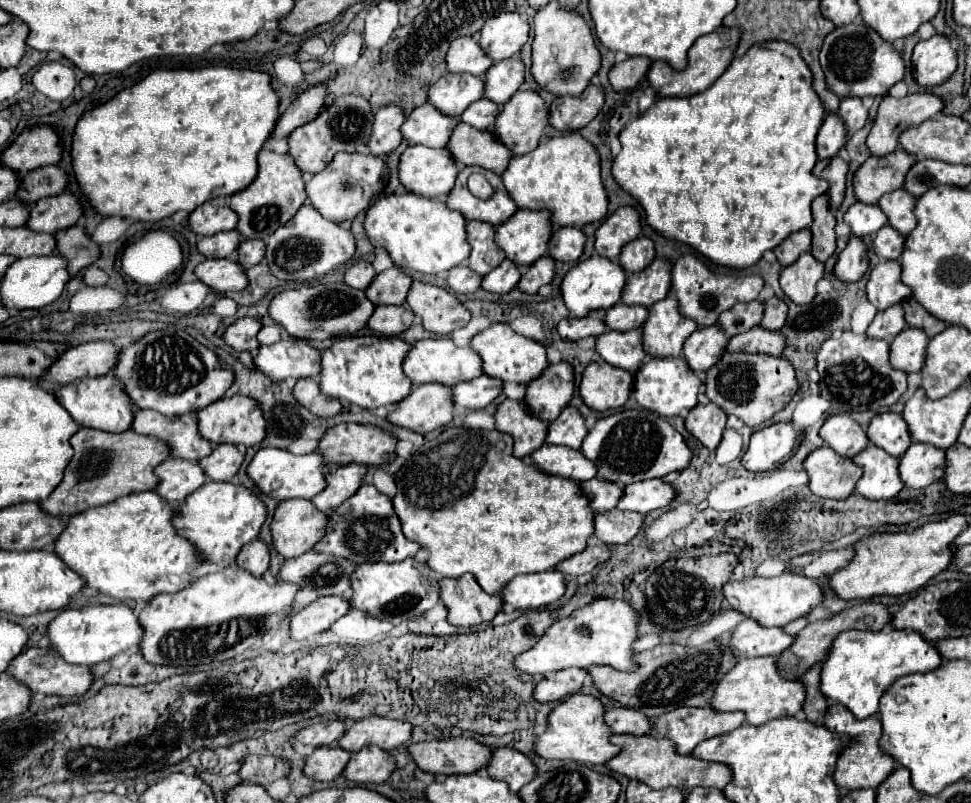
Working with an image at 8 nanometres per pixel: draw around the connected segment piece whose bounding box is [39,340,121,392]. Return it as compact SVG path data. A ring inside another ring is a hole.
M109 340L85 342L69 348L59 356L59 360L45 372L45 378L39 382L43 388L53 392L59 384L69 384L85 376L107 374L113 364L117 364L121 348Z

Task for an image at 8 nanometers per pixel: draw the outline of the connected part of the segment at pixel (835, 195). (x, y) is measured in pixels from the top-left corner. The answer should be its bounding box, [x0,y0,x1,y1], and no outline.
[813,156,849,210]

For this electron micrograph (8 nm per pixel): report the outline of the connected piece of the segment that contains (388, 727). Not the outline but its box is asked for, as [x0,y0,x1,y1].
[337,716,411,752]

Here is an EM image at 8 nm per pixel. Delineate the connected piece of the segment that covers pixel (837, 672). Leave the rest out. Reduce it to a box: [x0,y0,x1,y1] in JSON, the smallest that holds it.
[819,630,941,718]

